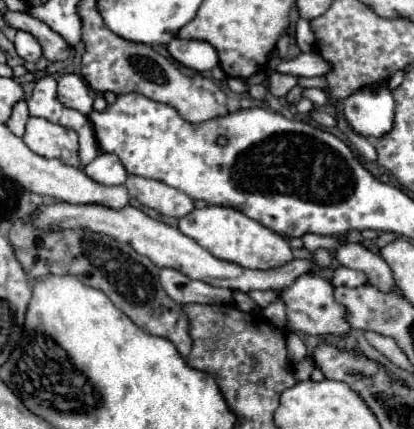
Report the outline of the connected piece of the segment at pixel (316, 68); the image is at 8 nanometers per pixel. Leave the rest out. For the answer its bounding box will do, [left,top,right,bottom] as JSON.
[267,51,333,77]

